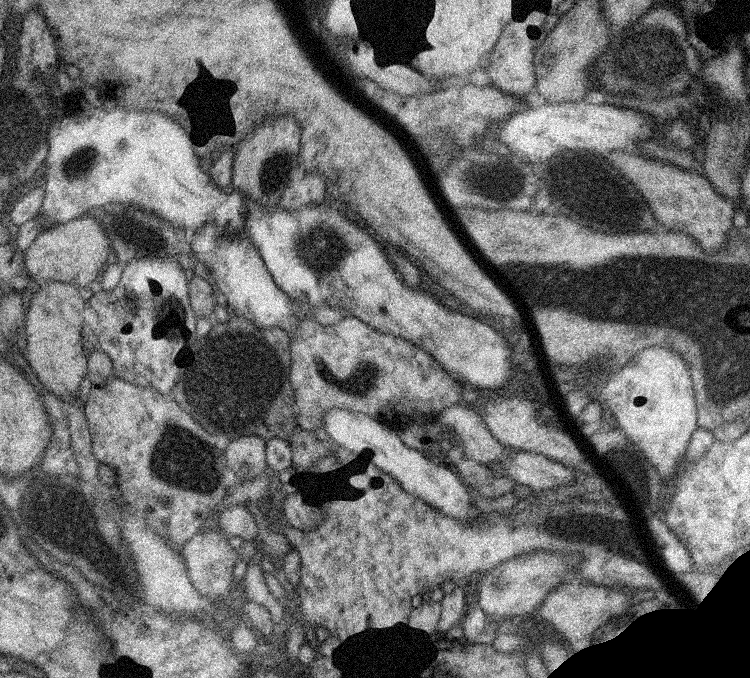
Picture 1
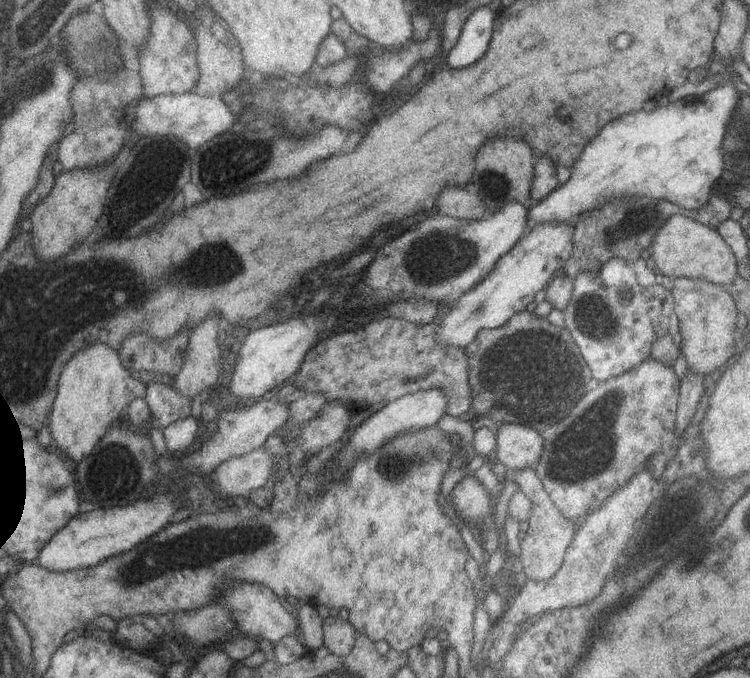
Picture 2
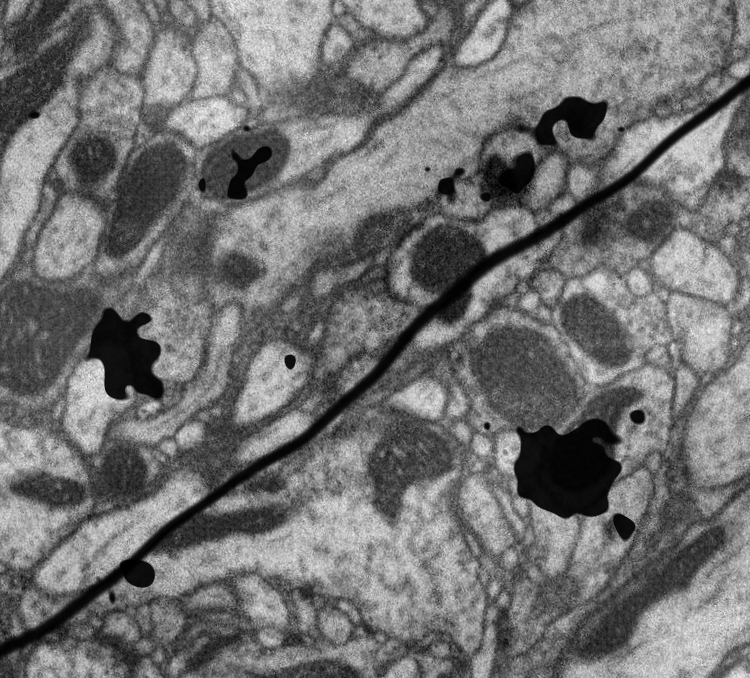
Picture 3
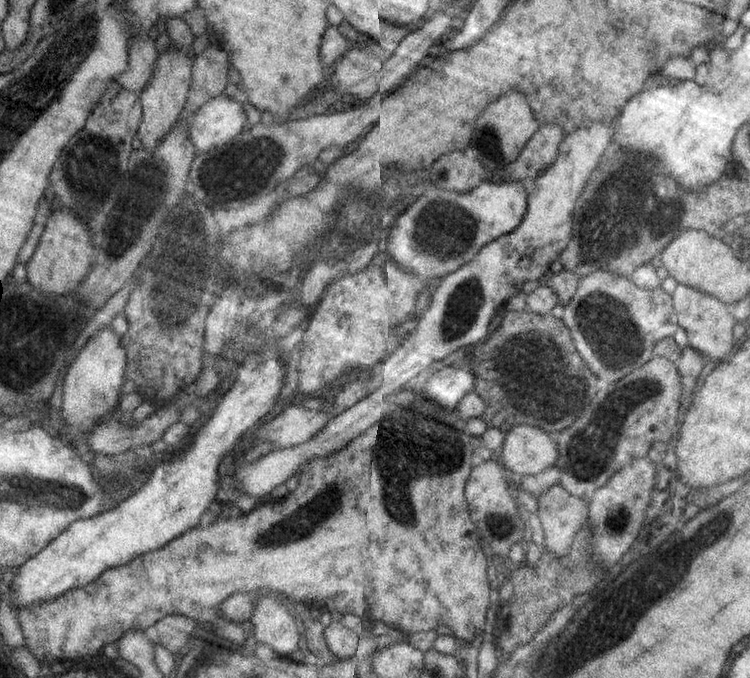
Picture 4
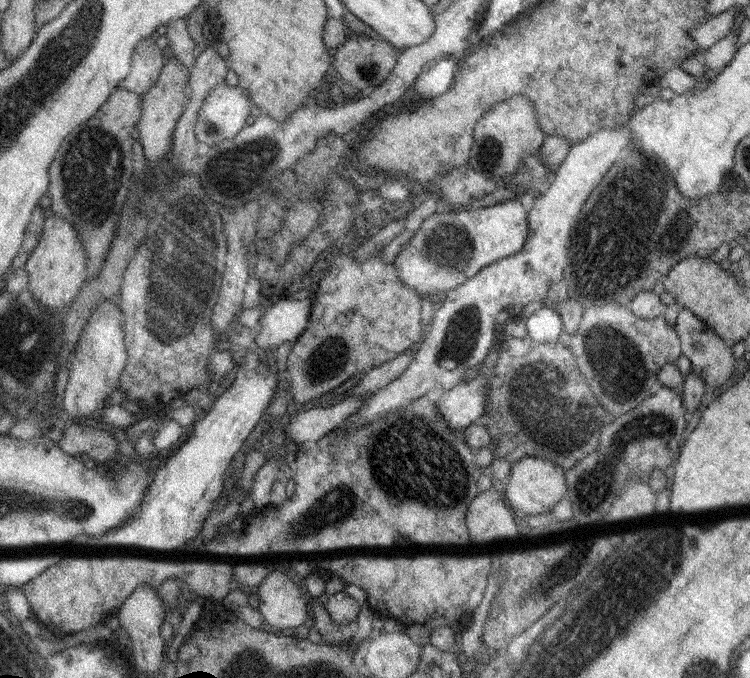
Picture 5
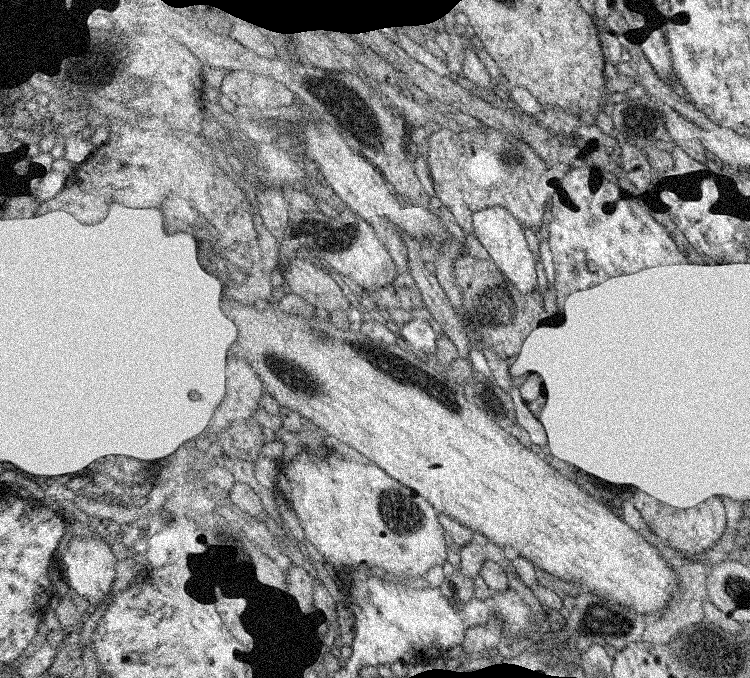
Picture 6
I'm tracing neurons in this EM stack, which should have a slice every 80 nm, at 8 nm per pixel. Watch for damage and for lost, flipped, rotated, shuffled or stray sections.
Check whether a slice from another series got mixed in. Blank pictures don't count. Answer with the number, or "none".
6

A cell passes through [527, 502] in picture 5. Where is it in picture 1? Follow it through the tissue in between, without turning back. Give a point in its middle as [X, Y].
[247, 457]

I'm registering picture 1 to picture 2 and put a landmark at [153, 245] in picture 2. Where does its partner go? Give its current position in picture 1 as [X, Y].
[588, 253]

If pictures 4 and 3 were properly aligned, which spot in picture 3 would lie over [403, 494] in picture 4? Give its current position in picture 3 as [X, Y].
[397, 499]

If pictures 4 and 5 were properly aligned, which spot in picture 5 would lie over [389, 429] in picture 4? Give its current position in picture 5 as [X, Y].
[390, 455]

